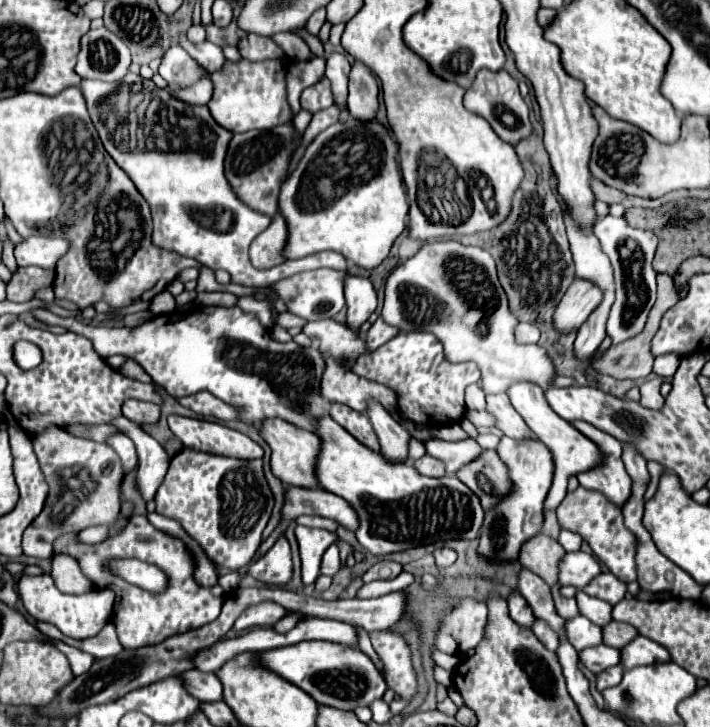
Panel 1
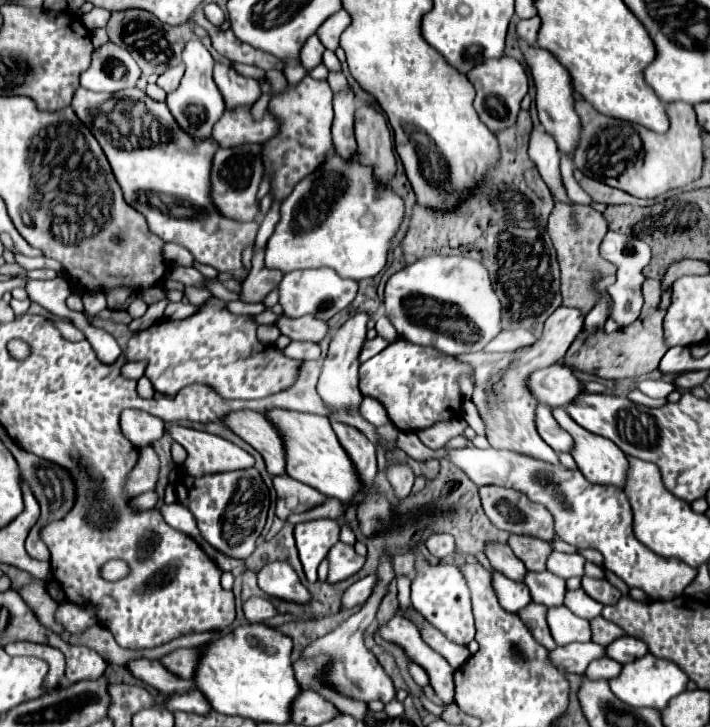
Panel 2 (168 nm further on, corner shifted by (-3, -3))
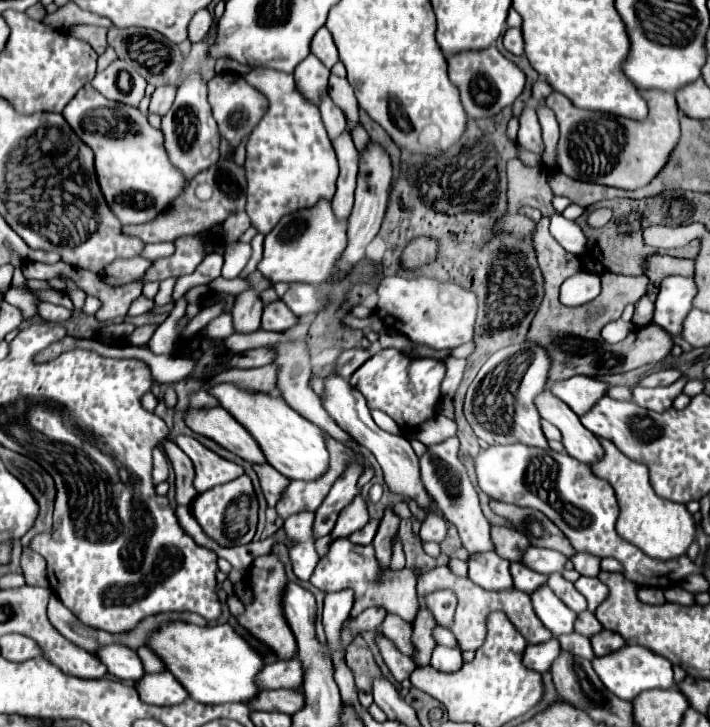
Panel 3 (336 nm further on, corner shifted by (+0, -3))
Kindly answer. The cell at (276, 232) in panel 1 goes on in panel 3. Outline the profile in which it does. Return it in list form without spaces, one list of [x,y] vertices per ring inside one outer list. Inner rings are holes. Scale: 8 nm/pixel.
[[[260,272],[250,274],[248,282],[252,284],[252,288],[238,294],[236,304],[232,308],[234,332],[238,332],[238,334],[250,334],[250,332],[256,332],[260,328],[260,316],[262,316],[262,306],[264,304],[258,298],[258,294],[272,286],[266,278],[262,278]]]

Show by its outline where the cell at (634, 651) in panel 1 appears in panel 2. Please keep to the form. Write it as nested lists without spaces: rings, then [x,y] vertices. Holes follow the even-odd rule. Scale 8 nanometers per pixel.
[[[623,636],[623,638],[617,638],[617,642],[611,642],[609,644],[609,658],[617,660],[619,664],[629,664],[645,654],[649,654],[647,646],[643,640],[639,638],[633,638],[633,636]]]

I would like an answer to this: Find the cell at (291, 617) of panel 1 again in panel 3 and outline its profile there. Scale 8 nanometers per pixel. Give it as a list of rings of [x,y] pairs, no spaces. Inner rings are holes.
[[[180,620],[164,622],[164,624],[160,624],[158,630],[154,630],[154,634],[150,634],[148,648],[154,650],[154,654],[162,660],[162,664],[176,676],[176,680],[184,686],[188,696],[202,702],[202,704],[208,704],[208,702],[216,702],[216,704],[248,702],[258,692],[254,678],[256,678],[258,670],[262,670],[262,666],[264,666],[262,656],[254,648],[250,648],[250,644],[242,636],[238,636],[232,630],[232,626],[228,626],[228,624],[196,626],[196,624],[186,624]]]

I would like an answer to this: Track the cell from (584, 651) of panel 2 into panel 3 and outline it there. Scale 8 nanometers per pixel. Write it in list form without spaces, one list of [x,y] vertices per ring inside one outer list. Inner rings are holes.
[[[556,638],[544,642],[544,644],[536,644],[536,646],[526,646],[524,656],[522,656],[522,664],[530,670],[536,670],[540,674],[550,670],[550,664],[554,662],[554,658],[558,658],[560,654],[560,644]]]

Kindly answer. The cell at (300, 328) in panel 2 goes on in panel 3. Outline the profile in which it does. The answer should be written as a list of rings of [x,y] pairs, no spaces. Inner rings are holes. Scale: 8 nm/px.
[[[274,300],[264,306],[264,314],[262,314],[262,328],[264,330],[284,332],[296,324],[298,324],[298,316],[294,316],[282,300]]]

